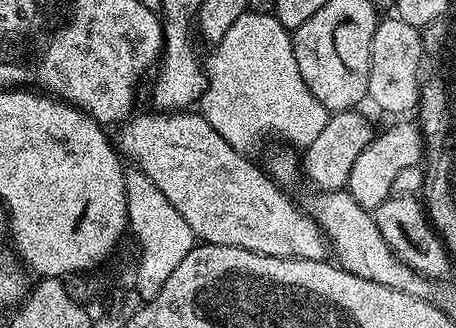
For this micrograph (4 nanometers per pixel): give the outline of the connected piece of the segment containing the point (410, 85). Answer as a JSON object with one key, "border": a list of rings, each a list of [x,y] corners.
{"border":[[[397,16],[383,17],[372,36],[370,71],[368,72],[369,101],[374,101],[386,114],[406,116],[418,105],[420,71],[424,66],[424,38],[419,27],[404,24]]]}

